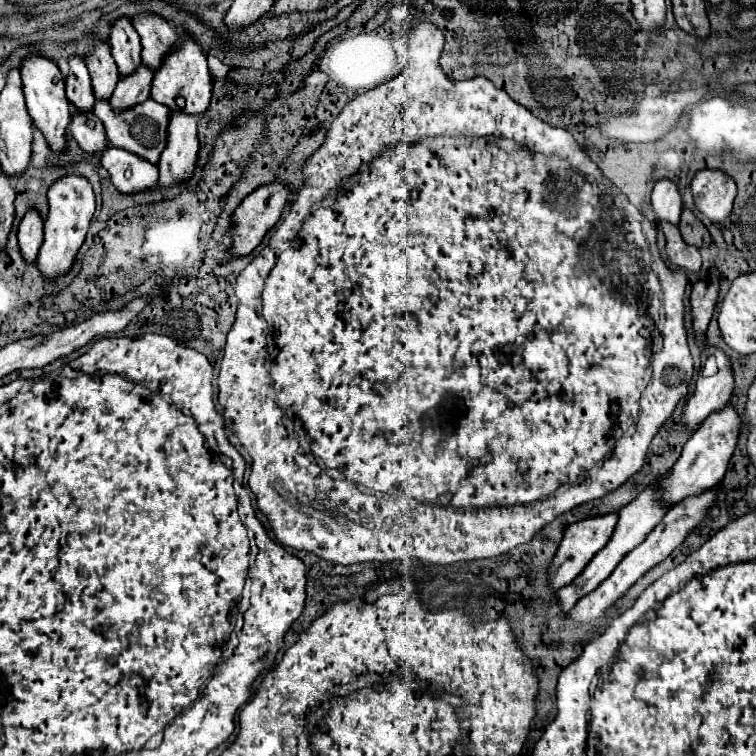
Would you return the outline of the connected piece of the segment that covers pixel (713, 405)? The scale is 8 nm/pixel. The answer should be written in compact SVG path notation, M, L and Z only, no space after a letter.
M706 344L704 350L710 350L710 353L716 357L718 363L718 373L712 377L698 375L696 379L696 389L694 393L686 399L684 411L682 411L682 429L684 431L696 431L708 419L708 415L724 409L732 397L734 389L734 377L732 377L732 367L726 355L717 348Z

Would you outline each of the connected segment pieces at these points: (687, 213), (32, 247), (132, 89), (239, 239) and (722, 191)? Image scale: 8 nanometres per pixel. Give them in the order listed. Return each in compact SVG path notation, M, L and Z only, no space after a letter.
M690 209L682 211L682 219L680 219L680 235L688 245L696 245L700 247L710 247L712 245L712 237L708 233L708 229L694 217L694 213Z
M28 209L26 215L22 217L18 229L18 243L26 261L36 261L38 257L38 249L42 245L42 225L44 219L38 209Z
M142 63L142 67L136 67L136 73L132 75L122 75L112 97L112 109L128 109L132 105L138 105L146 99L150 99L150 89L152 89L152 75L154 71Z
M274 181L258 187L240 203L232 217L238 225L232 255L248 255L256 245L260 245L266 231L280 219L290 195L292 191L288 185Z
M704 169L692 179L694 207L704 213L712 223L728 219L736 197L736 183L722 171Z

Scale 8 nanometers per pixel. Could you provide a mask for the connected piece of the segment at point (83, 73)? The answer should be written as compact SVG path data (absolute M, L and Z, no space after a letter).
M70 55L68 65L70 65L70 71L68 71L68 77L66 77L66 97L68 97L68 101L80 111L92 111L96 99L92 95L90 73L86 69L84 59L80 55Z

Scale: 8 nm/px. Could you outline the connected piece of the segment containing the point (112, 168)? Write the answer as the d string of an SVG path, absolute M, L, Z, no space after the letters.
M108 145L100 155L100 165L110 173L114 187L122 193L138 193L158 183L158 167L120 147Z

